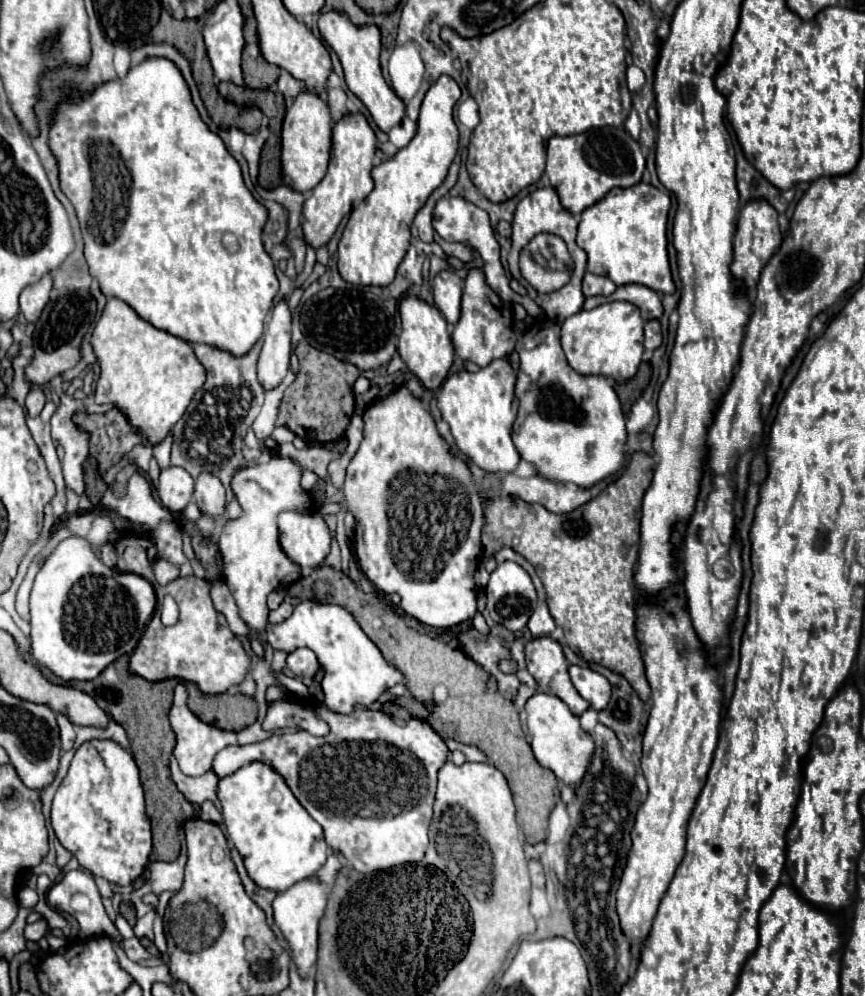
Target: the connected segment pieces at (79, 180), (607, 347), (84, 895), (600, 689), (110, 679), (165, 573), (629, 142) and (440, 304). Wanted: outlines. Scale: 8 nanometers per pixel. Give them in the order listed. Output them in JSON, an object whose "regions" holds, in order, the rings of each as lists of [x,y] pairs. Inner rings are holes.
{"regions":[[[[144,59],[144,63],[132,67],[124,79],[108,81],[94,89],[94,93],[82,101],[66,101],[60,105],[56,113],[56,123],[50,129],[50,149],[54,151],[60,167],[60,187],[66,193],[66,197],[72,201],[78,219],[80,229],[84,237],[84,255],[90,267],[90,275],[98,279],[100,291],[106,297],[118,297],[124,303],[128,303],[144,321],[154,325],[156,329],[162,329],[174,337],[180,337],[188,343],[204,343],[210,347],[216,347],[220,351],[228,351],[234,357],[246,355],[256,341],[262,337],[264,319],[272,307],[272,301],[278,293],[278,279],[274,273],[274,263],[266,255],[262,245],[262,227],[264,219],[268,219],[268,211],[252,197],[252,193],[246,189],[242,171],[238,161],[226,151],[222,139],[214,135],[206,123],[200,119],[192,99],[188,85],[184,83],[184,77],[180,75],[178,67],[174,63],[168,63],[168,59]],[[230,231],[238,237],[240,251],[236,255],[230,255],[220,239],[222,235]]],[[[612,301],[590,311],[578,311],[562,325],[562,349],[570,367],[580,375],[604,375],[616,381],[634,377],[644,353],[644,323],[640,309],[628,301]]],[[[76,869],[76,873],[66,873],[62,881],[54,883],[52,889],[48,891],[48,903],[58,911],[70,913],[78,921],[84,937],[100,937],[100,935],[118,937],[114,923],[110,921],[110,917],[104,911],[104,905],[102,905],[102,899],[100,899],[100,893],[98,893],[98,887],[96,887],[92,875],[82,869]]],[[[570,665],[570,677],[578,693],[596,709],[602,711],[610,701],[610,683],[600,673],[588,669],[588,667],[576,667]]],[[[122,655],[114,663],[110,663],[96,681],[88,683],[70,683],[74,689],[80,689],[88,693],[100,709],[104,709],[116,723],[120,723],[130,739],[132,757],[140,769],[140,781],[144,787],[146,797],[146,813],[152,821],[152,839],[154,849],[150,855],[150,861],[174,861],[180,853],[180,839],[178,829],[182,821],[182,801],[184,795],[174,787],[168,771],[168,759],[176,745],[176,735],[172,733],[168,711],[172,707],[172,695],[176,687],[176,679],[150,683],[146,679],[140,679],[136,675],[128,673],[128,655]]],[[[158,559],[154,563],[154,577],[156,577],[156,581],[160,585],[166,585],[166,583],[170,583],[170,581],[174,581],[178,577],[178,569],[172,563],[168,563],[164,559]]],[[[602,127],[570,137],[556,135],[548,141],[546,175],[558,193],[562,207],[572,215],[580,215],[614,187],[632,187],[640,183],[644,167],[640,143],[634,141],[622,127]]],[[[440,271],[434,279],[434,303],[452,327],[460,319],[460,295],[464,281],[454,271]]]]}

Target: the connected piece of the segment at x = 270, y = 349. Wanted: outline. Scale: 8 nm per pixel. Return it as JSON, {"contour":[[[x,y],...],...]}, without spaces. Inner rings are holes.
{"contour":[[[280,301],[270,317],[262,337],[262,351],[258,357],[258,383],[264,391],[276,389],[288,373],[290,359],[290,311],[288,303]]]}

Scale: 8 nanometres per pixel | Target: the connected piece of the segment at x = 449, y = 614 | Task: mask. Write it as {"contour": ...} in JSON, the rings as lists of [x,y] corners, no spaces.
{"contour":[[[400,387],[398,391],[394,391],[390,397],[380,399],[376,403],[372,403],[364,415],[364,439],[360,443],[358,453],[352,457],[348,469],[346,469],[346,481],[344,481],[344,499],[346,499],[346,507],[348,511],[354,515],[356,519],[356,535],[354,535],[354,551],[360,563],[362,573],[384,593],[398,593],[400,595],[400,607],[404,609],[406,615],[418,619],[422,625],[428,627],[440,627],[440,629],[448,629],[454,627],[462,621],[468,621],[476,615],[476,583],[474,583],[474,571],[478,567],[478,559],[482,555],[482,545],[480,545],[480,529],[482,529],[482,499],[478,495],[474,477],[470,473],[470,469],[466,467],[466,463],[462,459],[452,459],[452,455],[448,455],[448,445],[444,443],[444,439],[438,435],[436,425],[432,415],[422,407],[420,399],[414,399],[410,395],[410,391],[406,387]]]}

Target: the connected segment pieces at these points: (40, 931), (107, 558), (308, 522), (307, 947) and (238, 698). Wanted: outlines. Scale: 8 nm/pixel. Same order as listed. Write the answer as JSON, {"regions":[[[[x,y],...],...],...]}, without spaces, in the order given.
{"regions":[[[[46,921],[30,923],[30,925],[26,925],[26,929],[24,929],[24,937],[26,937],[28,941],[40,941],[40,939],[46,935],[46,929],[48,929],[48,923],[46,923]]],[[[107,543],[101,548],[101,560],[102,562],[110,567],[114,568],[117,561],[117,553],[113,544]]],[[[286,511],[278,517],[278,541],[282,551],[300,567],[318,567],[324,563],[326,555],[330,553],[330,533],[328,527],[324,523],[324,519],[318,513],[294,513],[294,511]]],[[[314,877],[306,879],[304,883],[296,883],[296,887],[290,887],[284,893],[278,893],[278,897],[272,903],[274,909],[274,921],[280,927],[284,941],[286,941],[286,951],[290,953],[298,975],[308,977],[316,965],[316,951],[318,951],[318,921],[324,915],[326,907],[326,897],[328,889],[326,885],[318,883]]],[[[186,683],[188,707],[204,723],[224,731],[240,731],[256,721],[258,705],[252,697],[244,695],[204,695],[194,683]]]]}

